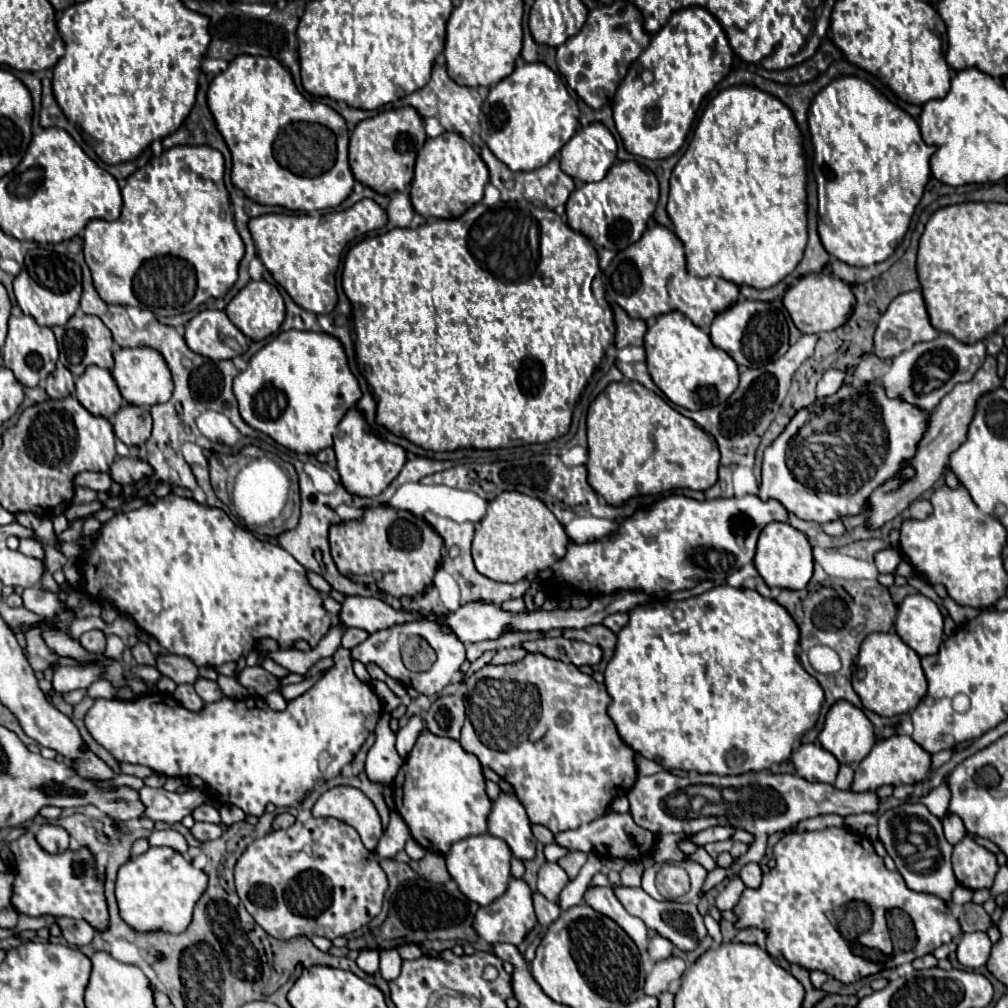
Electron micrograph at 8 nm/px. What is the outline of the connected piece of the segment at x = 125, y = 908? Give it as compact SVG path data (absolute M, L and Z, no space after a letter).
M149 848L145 854L131 858L117 872L115 898L119 916L137 932L181 934L187 930L193 906L207 888L203 870L193 868L189 858L171 848Z

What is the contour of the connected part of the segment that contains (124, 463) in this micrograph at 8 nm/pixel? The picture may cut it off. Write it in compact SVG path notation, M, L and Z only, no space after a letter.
M117 457L117 462L111 468L113 478L121 485L135 484L153 474L149 463L132 457Z

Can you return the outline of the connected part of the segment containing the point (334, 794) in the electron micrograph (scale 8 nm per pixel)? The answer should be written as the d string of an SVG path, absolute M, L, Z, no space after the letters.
M337 786L321 794L311 814L315 818L333 816L353 826L359 832L365 848L371 852L375 852L377 842L383 834L379 814L375 814L375 806L371 806L371 802L367 802L367 798L363 798L363 794L359 794L359 790L351 786Z

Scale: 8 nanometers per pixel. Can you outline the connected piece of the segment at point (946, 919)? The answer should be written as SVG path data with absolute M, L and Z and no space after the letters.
M827 828L827 830L817 830L817 832L789 834L775 844L773 856L775 856L777 864L767 874L763 874L761 886L759 888L745 888L739 902L733 906L733 914L737 916L735 926L739 930L745 930L745 928L763 930L767 934L767 952L773 958L783 956L787 962L797 964L809 972L821 970L843 984L857 982L865 976L871 976L873 972L869 972L867 960L861 956L855 956L851 952L849 942L835 930L835 926L827 918L829 912L833 912L835 908L843 906L849 900L867 902L871 906L875 918L885 916L885 912L891 908L901 908L911 916L913 926L917 930L917 946L911 952L903 954L899 958L899 962L911 962L913 958L927 954L927 948L931 948L931 944L933 944L933 948L939 948L941 944L951 942L961 932L959 922L951 916L951 910L947 908L947 904L931 894L911 892L899 872L889 872L885 868L883 858L879 858L875 854L873 844L865 834L853 832L849 828Z

